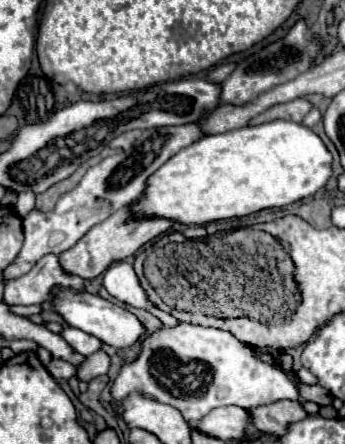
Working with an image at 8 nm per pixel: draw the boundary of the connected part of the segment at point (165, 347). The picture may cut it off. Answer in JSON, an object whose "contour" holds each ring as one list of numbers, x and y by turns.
{"contour":[[178,322,176,326,162,326,160,330,148,332,142,338,138,358,134,362,126,362,120,366,120,372,110,388,112,400,122,400,130,392,142,392,150,398,156,398,158,402,178,408,188,424,198,422,204,414,208,414,210,410,220,408,220,406,248,408,248,406,266,406,268,402,286,400,286,398,288,400,300,398,298,388,282,372,282,368,256,358,252,346,240,342,232,332,212,328,212,326,186,324,186,322]]}

